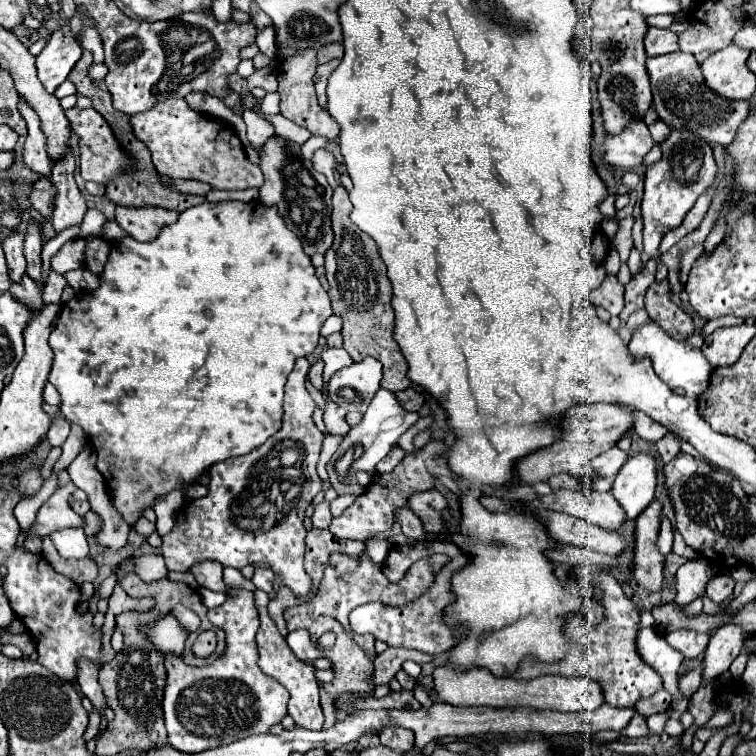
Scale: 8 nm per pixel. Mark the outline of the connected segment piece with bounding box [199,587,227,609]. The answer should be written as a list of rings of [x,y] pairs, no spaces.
[[[199,589],[199,595],[203,597],[203,603],[211,609],[211,607],[219,607],[219,605],[223,605],[223,601],[227,599],[227,595],[225,593],[215,593],[215,591],[209,591],[209,589]]]

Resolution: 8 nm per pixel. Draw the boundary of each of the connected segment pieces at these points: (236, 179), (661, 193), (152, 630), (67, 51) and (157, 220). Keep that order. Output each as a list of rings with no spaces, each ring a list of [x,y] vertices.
[[[183,99],[163,101],[147,113],[131,115],[135,135],[149,147],[159,173],[173,179],[197,179],[215,189],[249,189],[263,185],[263,173],[251,165],[237,133],[223,121],[189,109]]]
[[[671,127],[669,137],[659,145],[661,145],[663,157],[657,163],[647,167],[645,195],[641,201],[645,259],[653,259],[657,255],[663,235],[681,225],[683,217],[695,205],[697,197],[703,195],[717,177],[717,163],[713,159],[713,149],[703,137],[685,129]]]
[[[167,613],[153,623],[139,625],[139,629],[145,635],[145,639],[153,645],[153,649],[159,651],[163,657],[167,657],[167,655],[183,657],[189,631],[179,623],[179,619],[175,615]]]
[[[69,25],[51,33],[47,47],[37,55],[37,77],[47,93],[53,93],[81,59],[83,47]]]
[[[117,207],[115,221],[137,241],[149,243],[153,241],[163,225],[175,223],[179,217],[177,211],[167,211],[161,207],[141,207],[141,209],[129,209],[129,207]]]

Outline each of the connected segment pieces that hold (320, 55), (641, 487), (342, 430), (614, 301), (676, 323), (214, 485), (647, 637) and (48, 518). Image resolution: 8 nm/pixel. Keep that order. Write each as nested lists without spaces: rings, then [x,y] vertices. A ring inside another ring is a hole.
[[[335,43],[335,45],[325,45],[317,51],[317,61],[319,63],[327,63],[331,59],[341,59],[343,57],[343,45]]]
[[[635,453],[627,459],[613,481],[613,497],[629,519],[635,519],[653,501],[657,483],[655,459],[647,453]]]
[[[331,401],[327,403],[327,409],[325,409],[325,415],[323,415],[323,421],[329,429],[331,435],[347,435],[349,433],[349,423],[345,421],[345,415],[347,411],[341,411],[339,405],[333,405]]]
[[[607,275],[605,281],[591,293],[589,301],[595,307],[607,309],[611,315],[619,315],[623,309],[623,287],[617,283],[617,277]]]
[[[667,279],[661,283],[653,283],[649,287],[645,295],[645,309],[661,329],[667,329],[667,333],[671,333],[673,339],[685,341],[687,337],[693,335],[691,317],[669,299]]]
[[[299,357],[285,385],[283,427],[259,445],[259,449],[215,463],[209,469],[211,481],[207,495],[183,505],[173,529],[163,535],[161,555],[165,557],[169,571],[187,571],[193,563],[203,559],[213,559],[223,567],[233,569],[243,569],[245,565],[269,565],[275,573],[275,591],[289,587],[295,597],[307,597],[311,593],[311,575],[303,567],[303,517],[313,497],[323,491],[323,481],[315,467],[325,435],[313,423],[317,403],[305,389],[307,373],[309,361]]]
[[[653,627],[649,629],[641,629],[637,633],[637,653],[639,657],[643,657],[643,661],[647,661],[649,667],[653,667],[661,679],[663,679],[663,687],[667,693],[671,693],[675,697],[675,709],[677,711],[687,711],[687,701],[685,697],[681,697],[679,689],[677,689],[677,671],[679,665],[683,661],[683,657],[679,657],[679,653],[675,653],[675,649],[671,649],[665,641],[665,637],[655,631]]]
[[[73,482],[60,487],[53,493],[53,497],[49,501],[43,503],[43,507],[37,513],[37,519],[31,527],[29,535],[51,535],[53,531],[65,529],[65,527],[73,527],[73,529],[83,529],[85,527],[85,519],[79,517],[69,505],[67,505],[68,496],[74,492],[77,487]]]

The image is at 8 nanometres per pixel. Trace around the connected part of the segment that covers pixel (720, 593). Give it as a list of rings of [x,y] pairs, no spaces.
[[[713,575],[707,583],[707,597],[715,603],[721,603],[723,599],[727,599],[731,595],[735,587],[735,581],[729,575]]]

